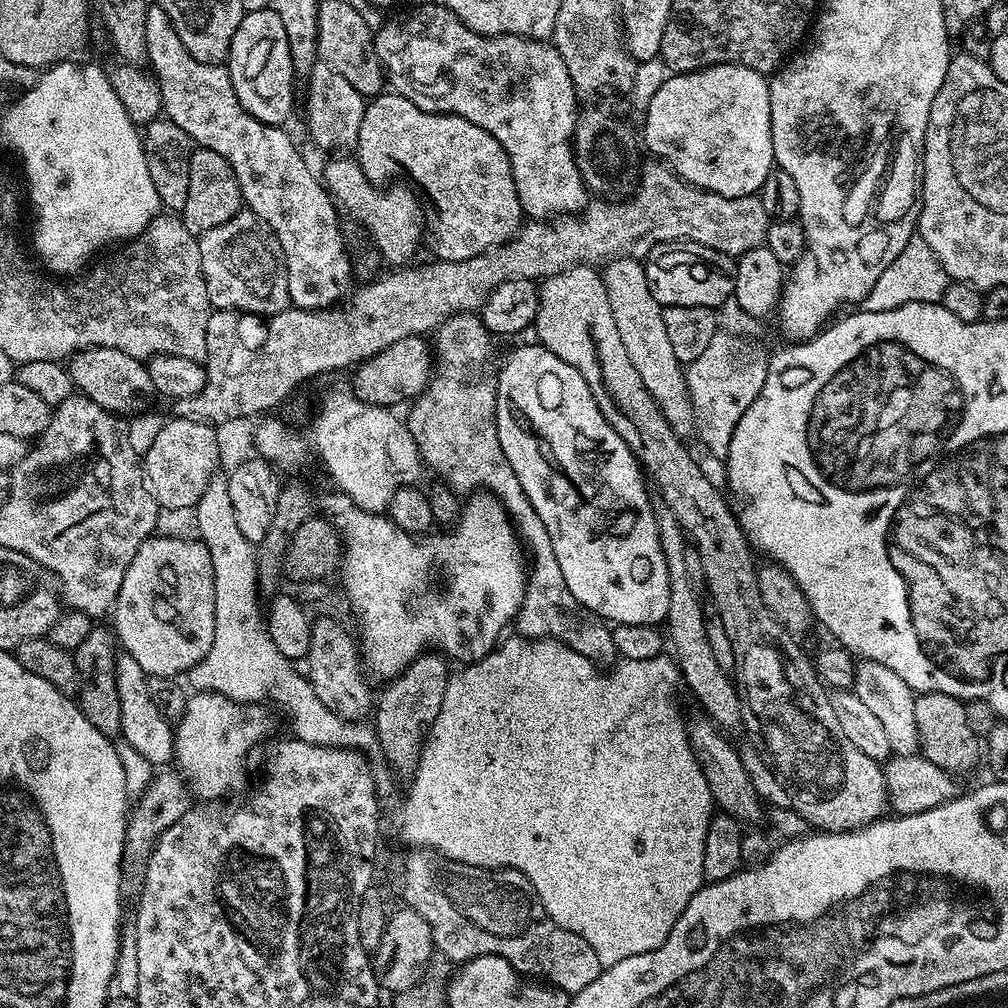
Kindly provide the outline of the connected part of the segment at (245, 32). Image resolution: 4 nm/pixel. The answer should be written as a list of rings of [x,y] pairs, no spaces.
[[[269,6],[245,12],[238,30],[234,30],[226,67],[234,94],[238,94],[238,102],[242,102],[251,116],[263,124],[287,125],[288,115],[292,112],[292,99],[296,96],[297,81],[292,70],[290,42],[286,42],[286,29],[282,27],[282,18],[278,18],[273,8]]]

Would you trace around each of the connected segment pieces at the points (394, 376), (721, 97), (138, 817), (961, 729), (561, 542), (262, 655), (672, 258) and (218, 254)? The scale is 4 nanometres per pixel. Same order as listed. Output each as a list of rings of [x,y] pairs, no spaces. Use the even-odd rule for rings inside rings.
[[[411,336],[394,342],[390,347],[383,348],[377,356],[372,356],[355,369],[351,387],[356,397],[367,404],[380,404],[383,408],[392,408],[405,400],[411,402],[428,387],[432,378],[434,356],[425,344],[424,336]]]
[[[715,64],[709,68],[700,68],[696,72],[678,72],[667,77],[669,80],[664,80],[656,88],[656,93],[648,100],[648,109],[644,112],[644,136],[642,132],[642,140],[648,143],[648,148],[653,152],[653,157],[659,158],[663,163],[667,164],[676,175],[682,177],[686,183],[692,184],[695,188],[702,188],[706,192],[713,192],[714,194],[722,194],[726,198],[738,198],[739,196],[755,196],[760,191],[762,182],[766,182],[766,178],[774,170],[774,142],[772,141],[772,123],[770,122],[770,90],[768,89],[769,77],[758,70],[750,70],[741,64]]]
[[[175,771],[157,773],[146,790],[137,797],[131,812],[127,826],[127,834],[124,835],[123,862],[121,864],[125,877],[139,881],[143,877],[145,866],[157,838],[182,818],[182,814],[188,812],[192,806],[191,789],[187,781]]]
[[[921,692],[914,702],[914,722],[920,739],[918,748],[925,760],[929,760],[944,772],[961,774],[975,766],[981,759],[982,744],[976,741],[977,729],[973,728],[964,709],[965,701],[950,694]]]
[[[531,342],[532,344],[524,344],[521,348],[516,348],[504,360],[504,365],[499,365],[496,374],[496,425],[498,426],[498,442],[502,442],[502,454],[506,454],[506,462],[510,462],[510,467],[514,469],[514,474],[518,474],[518,482],[522,482],[522,490],[526,490],[526,498],[530,498],[530,506],[534,506],[534,510],[538,510],[538,518],[542,518],[542,523],[546,525],[546,531],[550,533],[550,542],[554,542],[554,555],[558,558],[558,566],[562,569],[562,578],[566,578],[566,586],[570,586],[570,594],[574,594],[574,598],[578,598],[578,602],[582,602],[582,606],[586,606],[595,616],[600,617],[605,622],[617,624],[655,624],[663,625],[668,619],[668,611],[670,610],[670,578],[666,570],[666,558],[660,549],[660,540],[654,535],[654,507],[652,508],[648,498],[648,488],[644,485],[646,481],[645,473],[642,471],[642,465],[636,456],[630,450],[630,446],[626,446],[626,442],[616,431],[610,426],[610,422],[606,422],[606,418],[602,414],[602,410],[598,410],[598,402],[594,398],[594,394],[590,390],[590,386],[582,378],[582,374],[578,374],[578,370],[574,370],[574,366],[570,366],[566,362],[562,362],[562,358],[558,358],[550,350],[546,350],[543,344],[539,342]]]
[[[227,475],[213,477],[195,509],[198,539],[210,554],[212,563],[214,642],[210,642],[206,658],[188,669],[187,687],[193,693],[217,692],[248,706],[259,705],[259,700],[268,699],[292,719],[291,735],[314,746],[372,748],[377,743],[373,725],[360,720],[343,720],[338,714],[326,710],[308,685],[307,675],[303,671],[296,672],[297,665],[278,654],[278,646],[270,642],[267,623],[262,619],[262,597],[256,587],[257,545],[251,544],[242,535],[242,530],[238,530],[234,508],[230,506]]]
[[[662,244],[648,253],[644,272],[648,276],[650,294],[654,294],[656,301],[664,308],[706,306],[716,310],[719,304],[729,303],[733,299],[736,263],[733,257],[701,244]]]
[[[241,210],[230,218],[230,222],[206,230],[198,239],[204,275],[203,293],[213,309],[252,312],[267,318],[289,307],[284,253],[280,251],[274,233],[254,213]]]

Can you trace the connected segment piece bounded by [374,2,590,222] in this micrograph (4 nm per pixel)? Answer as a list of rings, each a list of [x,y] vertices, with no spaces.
[[[438,2],[424,4],[421,8],[412,8],[409,12],[394,17],[393,20],[385,19],[380,27],[375,29],[374,39],[375,51],[383,68],[383,75],[390,85],[391,91],[395,92],[397,96],[404,96],[410,102],[414,102],[414,106],[418,106],[427,112],[450,112],[454,116],[466,118],[470,122],[474,122],[474,126],[482,126],[482,130],[486,130],[486,134],[494,134],[494,138],[498,138],[502,150],[506,150],[508,155],[508,161],[512,167],[514,186],[518,190],[520,211],[525,217],[536,222],[548,222],[553,218],[579,214],[588,207],[590,193],[584,187],[584,179],[580,177],[572,141],[576,134],[578,119],[576,104],[578,105],[578,97],[576,88],[573,86],[568,73],[566,62],[562,62],[562,54],[558,54],[555,44],[548,40],[530,40],[527,36],[483,36],[467,28],[455,14],[443,8]]]

